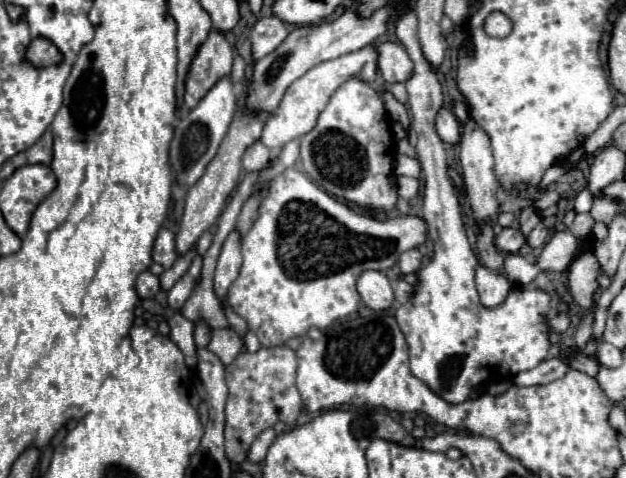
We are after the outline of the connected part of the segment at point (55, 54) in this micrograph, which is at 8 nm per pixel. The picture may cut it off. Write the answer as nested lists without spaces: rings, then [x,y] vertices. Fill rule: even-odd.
[[[44,38],[32,40],[30,48],[26,54],[34,54],[34,66],[48,66],[48,64],[58,64],[60,62],[60,52],[56,46]]]

